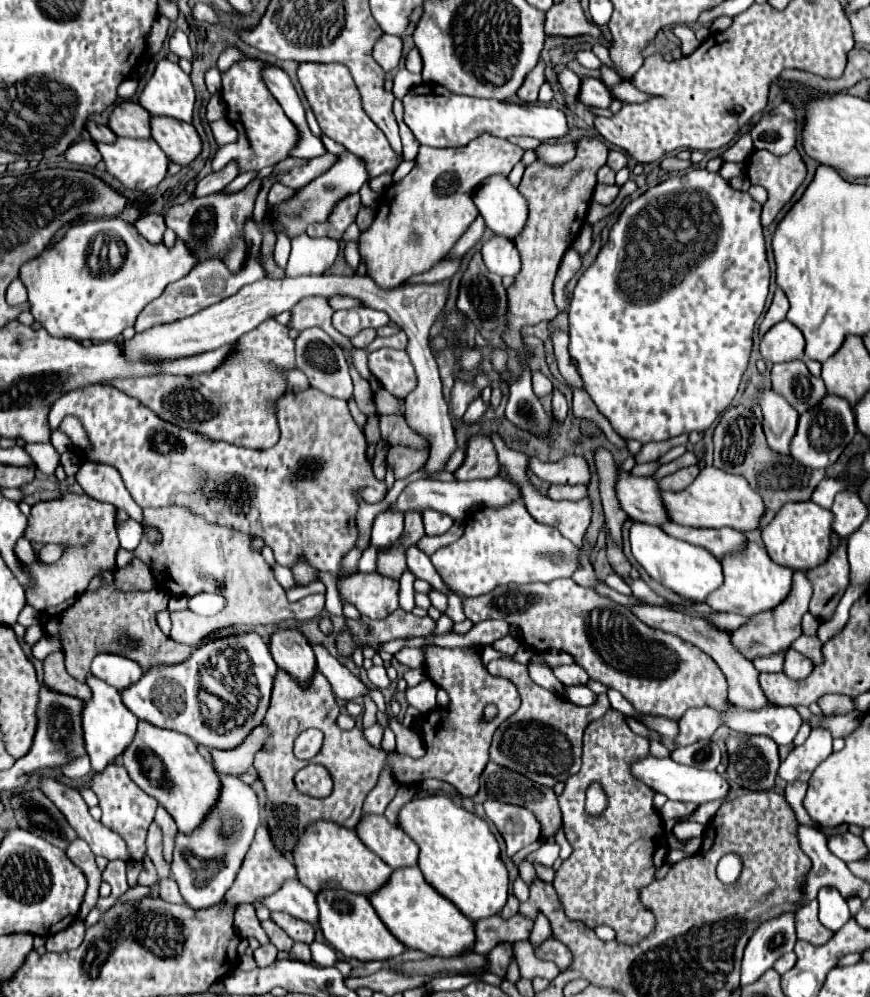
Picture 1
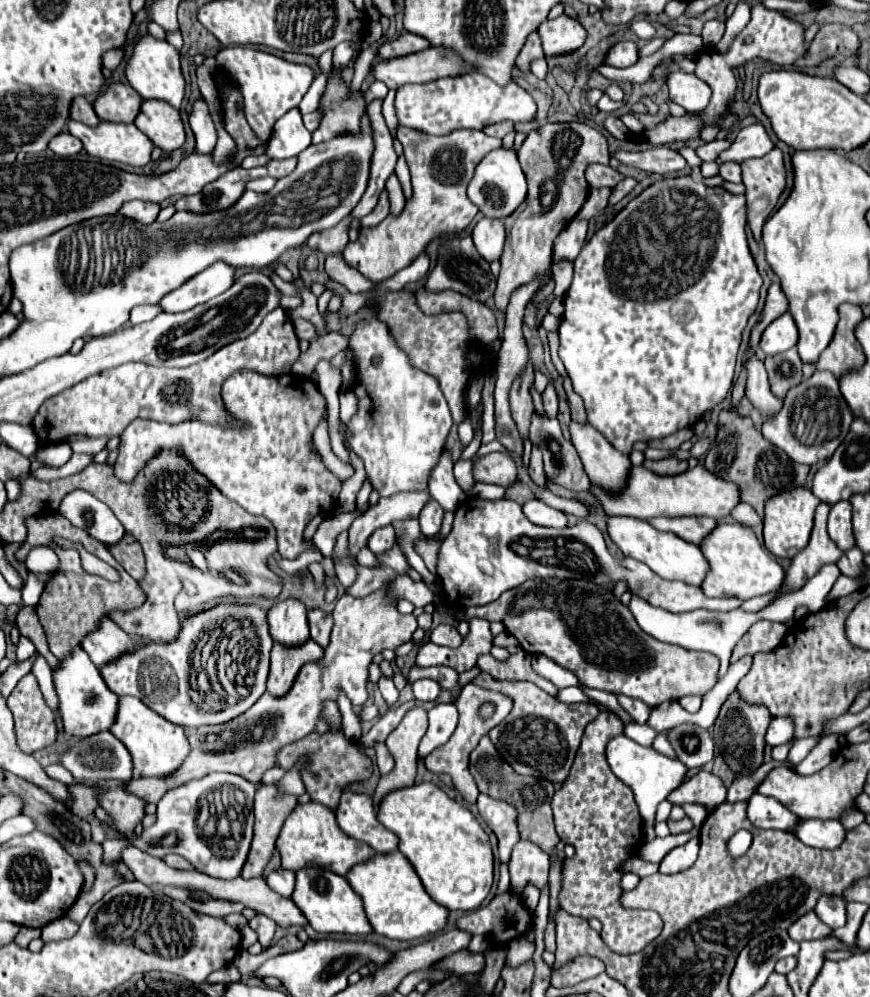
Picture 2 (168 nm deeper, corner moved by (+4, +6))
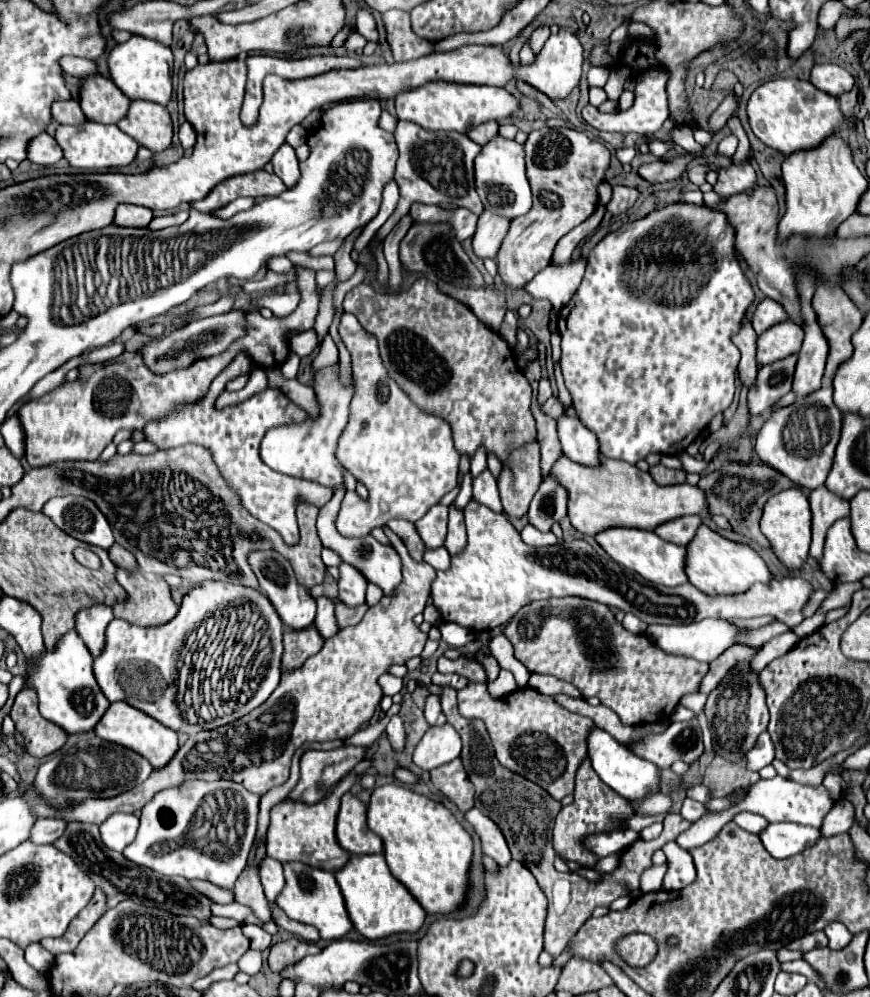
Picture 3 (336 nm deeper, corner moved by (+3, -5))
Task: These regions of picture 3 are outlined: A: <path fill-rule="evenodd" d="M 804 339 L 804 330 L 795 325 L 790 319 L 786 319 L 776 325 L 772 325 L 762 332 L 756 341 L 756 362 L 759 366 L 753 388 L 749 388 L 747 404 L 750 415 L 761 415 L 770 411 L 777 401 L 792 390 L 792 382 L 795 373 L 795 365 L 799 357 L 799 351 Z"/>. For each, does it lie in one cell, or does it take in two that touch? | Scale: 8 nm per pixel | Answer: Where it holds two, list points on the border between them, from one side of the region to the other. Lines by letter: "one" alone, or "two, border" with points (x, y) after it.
A: two, border (798, 354), (792, 353), (759, 367)

